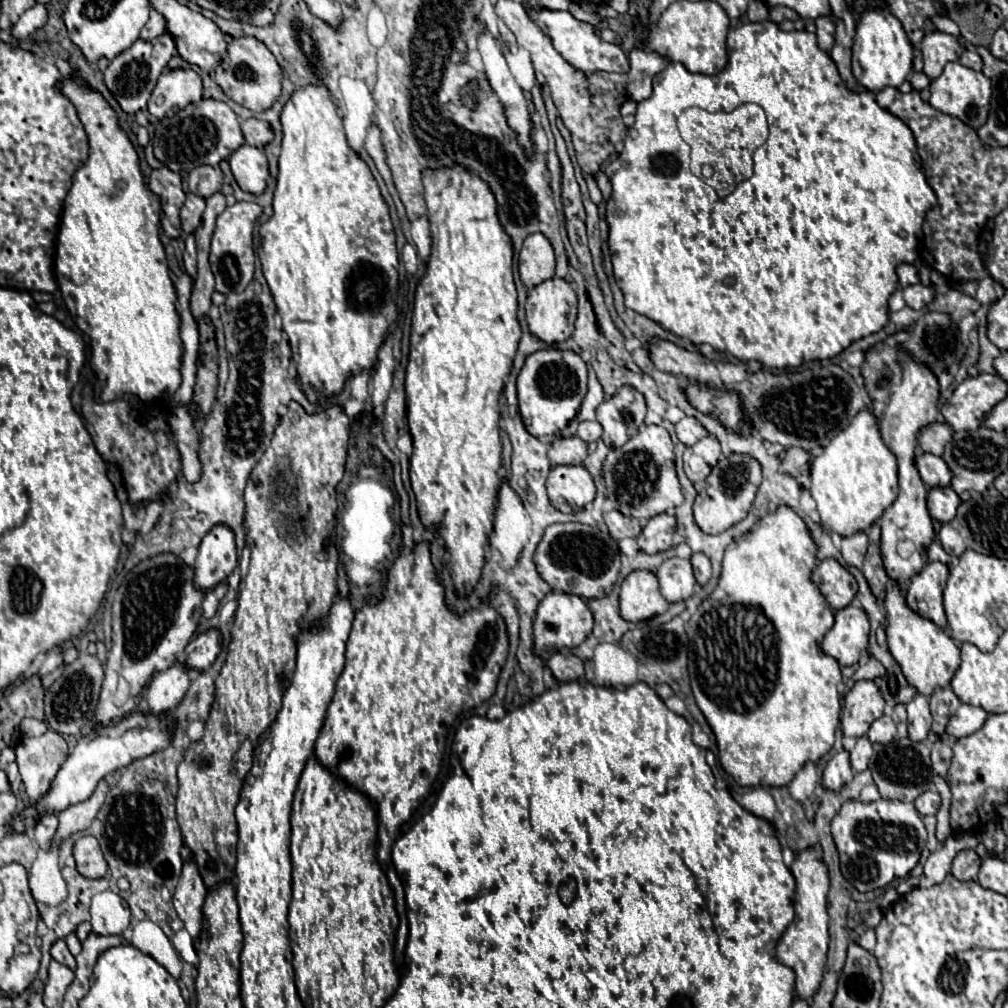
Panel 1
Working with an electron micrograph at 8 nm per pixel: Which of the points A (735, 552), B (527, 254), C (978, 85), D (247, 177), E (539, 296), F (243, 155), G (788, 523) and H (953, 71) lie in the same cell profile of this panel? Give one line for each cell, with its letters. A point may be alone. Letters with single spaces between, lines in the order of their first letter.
A G
B
C H
D F
E

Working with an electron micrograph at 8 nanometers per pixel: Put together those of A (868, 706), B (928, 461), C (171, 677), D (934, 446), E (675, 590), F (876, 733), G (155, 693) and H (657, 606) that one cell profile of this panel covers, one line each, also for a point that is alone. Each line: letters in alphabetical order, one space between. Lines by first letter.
A
B
C G
D
E
F
H

